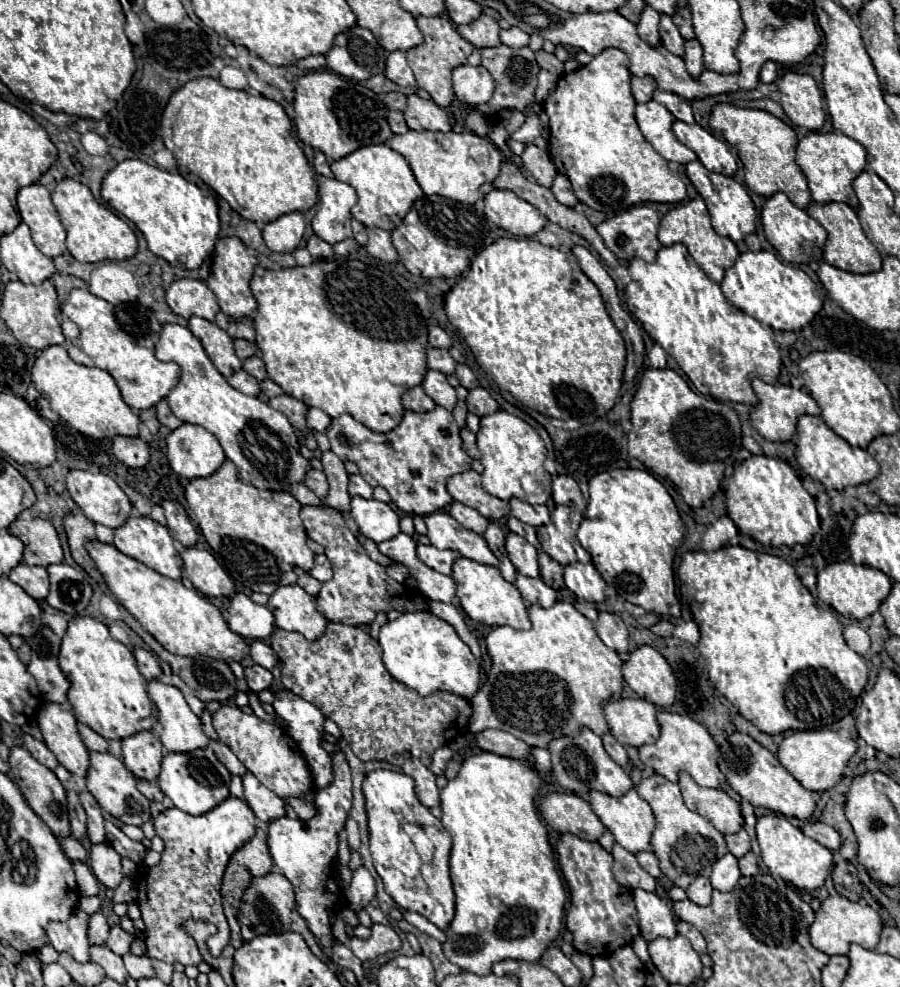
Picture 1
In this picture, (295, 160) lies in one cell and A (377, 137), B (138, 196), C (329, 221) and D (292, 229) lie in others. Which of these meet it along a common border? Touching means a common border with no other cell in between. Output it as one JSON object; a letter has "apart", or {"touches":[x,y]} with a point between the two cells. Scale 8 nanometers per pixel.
{"A":{"touches":[293,131]},"B":{"touches":[210,191]},"C":{"touches":[317,190]},"D":{"touches":[282,215]}}

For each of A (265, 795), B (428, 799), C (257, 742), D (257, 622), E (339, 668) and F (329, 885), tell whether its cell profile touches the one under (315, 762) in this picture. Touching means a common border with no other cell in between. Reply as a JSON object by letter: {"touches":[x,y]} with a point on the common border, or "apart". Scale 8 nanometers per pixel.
{"A":"apart","B":"apart","C":{"touches":[303,756]},"D":"apart","E":{"touches":[306,700]},"F":{"touches":[332,775]}}

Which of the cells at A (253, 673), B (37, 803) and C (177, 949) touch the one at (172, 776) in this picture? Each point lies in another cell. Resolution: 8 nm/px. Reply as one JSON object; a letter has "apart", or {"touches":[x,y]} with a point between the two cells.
{"A":"apart","B":"apart","C":{"touches":[202,813]}}

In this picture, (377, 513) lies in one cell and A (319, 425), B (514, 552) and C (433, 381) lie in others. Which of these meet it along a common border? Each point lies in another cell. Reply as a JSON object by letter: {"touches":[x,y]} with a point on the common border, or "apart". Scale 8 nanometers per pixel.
{"A":"apart","B":"apart","C":"apart"}

